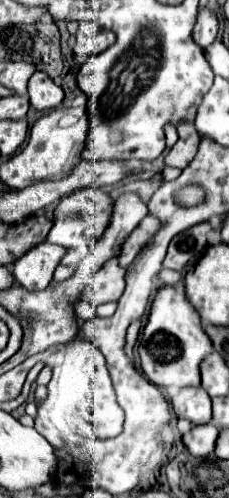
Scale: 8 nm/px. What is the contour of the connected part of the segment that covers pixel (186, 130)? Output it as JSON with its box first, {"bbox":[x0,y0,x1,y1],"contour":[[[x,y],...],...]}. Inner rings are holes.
{"bbox":[165,125,199,169],"contour":[[[179,125],[179,141],[175,143],[175,147],[167,153],[165,157],[165,165],[169,167],[177,167],[177,169],[185,169],[189,165],[189,161],[195,157],[197,147],[199,147],[199,137],[197,131],[193,129],[193,125]]]}

